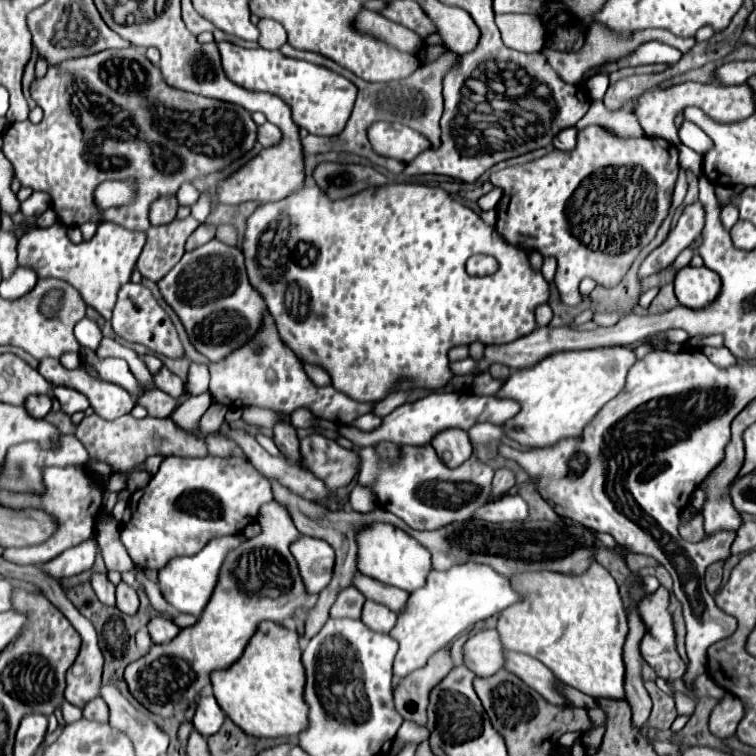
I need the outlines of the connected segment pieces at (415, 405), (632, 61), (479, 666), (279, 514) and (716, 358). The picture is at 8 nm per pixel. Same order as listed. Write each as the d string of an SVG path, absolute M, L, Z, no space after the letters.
M443 392L443 394L429 394L421 400L401 404L395 408L389 416L383 418L381 426L375 428L373 432L361 432L357 428L341 426L339 434L349 438L357 448L363 446L375 446L381 440L397 442L397 444L411 444L411 446L423 446L431 444L431 440L449 428L461 428L469 430L477 422L491 422L491 424L505 424L519 412L519 402L511 398L499 398L499 396L477 396L473 392Z
M649 42L649 44L643 44L637 52L633 52L631 58L619 62L619 64L609 64L603 72L609 74L613 70L619 70L623 66L639 66L639 64L657 64L657 62L663 62L663 64L675 64L677 58L681 58L683 54L675 48L669 48L667 44L659 44L659 42Z
M483 628L467 640L465 666L477 676L493 676L505 668L505 650L495 628Z
M275 500L271 504L263 504L259 512L259 526L261 526L259 536L249 538L247 542L243 542L237 550L233 550L227 556L221 568L215 592L207 608L199 616L199 622L191 628L183 628L175 640L167 644L155 644L143 658L127 666L125 680L127 680L129 692L153 714L169 718L169 716L179 716L181 712L185 712L195 702L195 698L201 694L201 690L209 686L211 672L225 670L227 666L233 666L243 656L249 640L255 636L263 620L283 624L285 618L295 618L299 612L309 612L311 608L315 608L319 594L307 592L303 578L299 576L299 566L289 550L289 546L299 538L299 532L293 526L287 510Z
M705 346L703 352L707 352L707 358L713 362L713 364L719 364L721 368L727 368L727 366L733 366L737 362L735 356L731 356L731 350L729 348L711 348L711 346Z

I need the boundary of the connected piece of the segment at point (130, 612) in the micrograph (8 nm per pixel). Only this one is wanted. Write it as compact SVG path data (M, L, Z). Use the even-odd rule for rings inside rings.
M121 582L117 586L117 608L127 616L135 616L139 612L137 592L135 592L135 588L127 586L125 582Z

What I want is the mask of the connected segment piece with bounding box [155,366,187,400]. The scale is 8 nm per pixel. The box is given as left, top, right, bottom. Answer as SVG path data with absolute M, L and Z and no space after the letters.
M163 366L163 368L161 368L161 372L157 374L155 382L157 382L157 388L159 388L159 390L167 392L167 394L169 394L169 396L173 396L175 400L179 400L179 398L187 398L185 382L183 382L177 374L173 374L171 370L167 370L165 366Z

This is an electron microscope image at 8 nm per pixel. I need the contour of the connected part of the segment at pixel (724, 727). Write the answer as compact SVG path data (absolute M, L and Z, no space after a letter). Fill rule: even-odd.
M725 694L723 700L711 712L709 728L715 736L727 738L727 736L735 734L735 730L737 730L739 722L743 720L743 716L745 716L743 702L733 694Z

